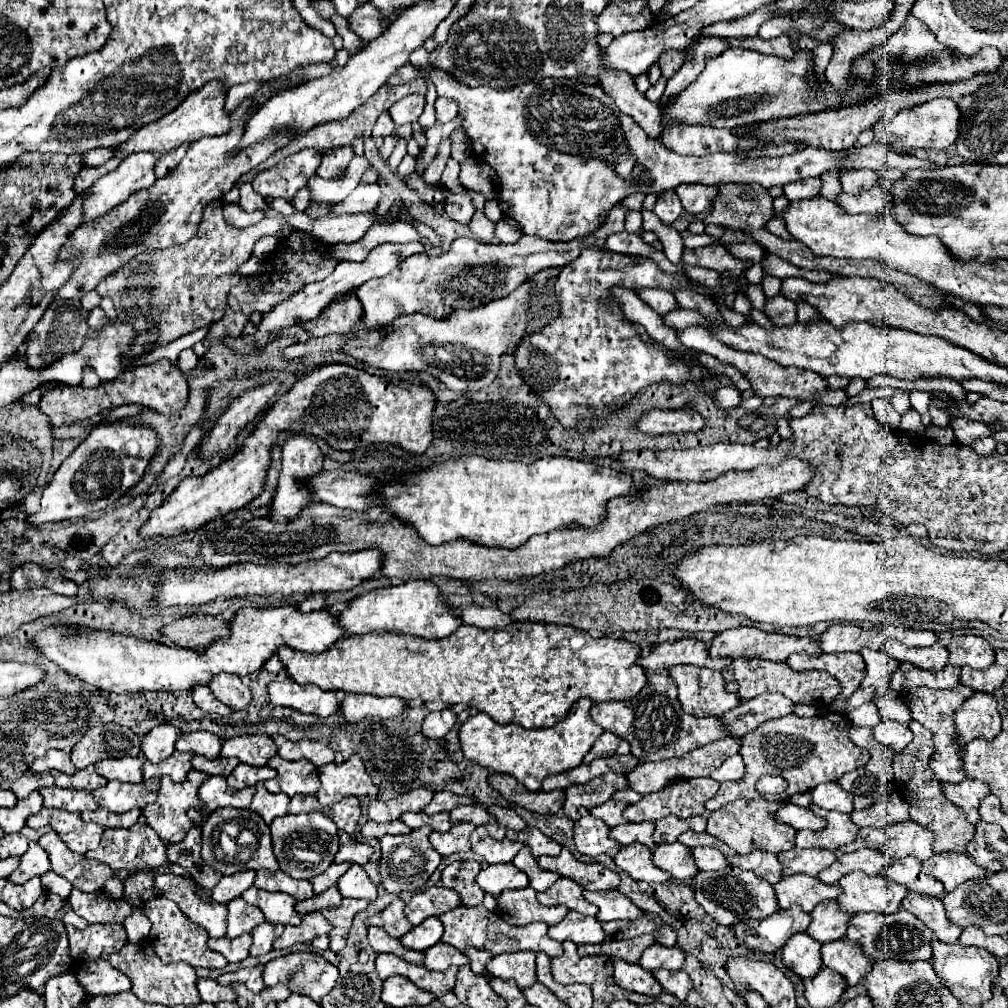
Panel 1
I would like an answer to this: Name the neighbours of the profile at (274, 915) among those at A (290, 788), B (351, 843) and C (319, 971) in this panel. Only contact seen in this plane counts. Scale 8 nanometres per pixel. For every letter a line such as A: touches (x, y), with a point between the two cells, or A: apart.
A: apart
B: apart
C: apart

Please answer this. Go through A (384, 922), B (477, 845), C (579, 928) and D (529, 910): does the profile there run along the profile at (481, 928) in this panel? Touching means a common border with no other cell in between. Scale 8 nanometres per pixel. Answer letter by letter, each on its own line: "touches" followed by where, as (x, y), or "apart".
A: apart
B: apart
C: touches (550, 936)
D: touches (515, 924)

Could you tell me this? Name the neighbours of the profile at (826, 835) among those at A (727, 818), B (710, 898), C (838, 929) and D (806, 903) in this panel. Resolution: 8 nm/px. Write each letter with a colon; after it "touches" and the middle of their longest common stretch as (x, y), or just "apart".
A: touches (794, 839)
B: apart
C: apart
D: apart

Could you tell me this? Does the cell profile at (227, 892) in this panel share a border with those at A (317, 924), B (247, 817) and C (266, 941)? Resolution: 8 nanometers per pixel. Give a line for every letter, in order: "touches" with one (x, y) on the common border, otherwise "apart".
A: apart
B: touches (239, 872)
C: apart

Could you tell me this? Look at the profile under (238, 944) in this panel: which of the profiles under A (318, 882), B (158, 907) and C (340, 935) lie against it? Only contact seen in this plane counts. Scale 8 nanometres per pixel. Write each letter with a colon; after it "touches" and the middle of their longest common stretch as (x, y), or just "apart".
A: apart
B: touches (216, 951)
C: apart

